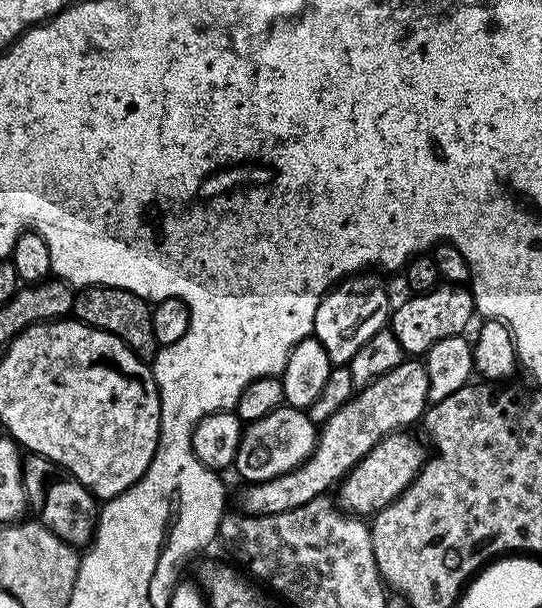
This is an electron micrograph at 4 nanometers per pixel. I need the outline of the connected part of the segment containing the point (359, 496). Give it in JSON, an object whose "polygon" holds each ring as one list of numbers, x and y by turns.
{"polygon":[[401,431,384,437,344,476,338,485,338,504,341,509,353,515,372,515,377,509,390,504,394,498,400,497,402,491,406,491,408,484,420,474,426,460,425,442,420,442,412,435,411,432]]}

